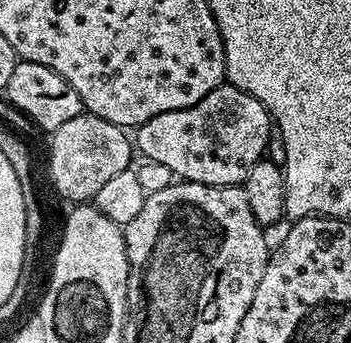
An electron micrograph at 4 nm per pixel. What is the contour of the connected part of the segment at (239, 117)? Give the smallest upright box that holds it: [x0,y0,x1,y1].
[133,82,273,188]

